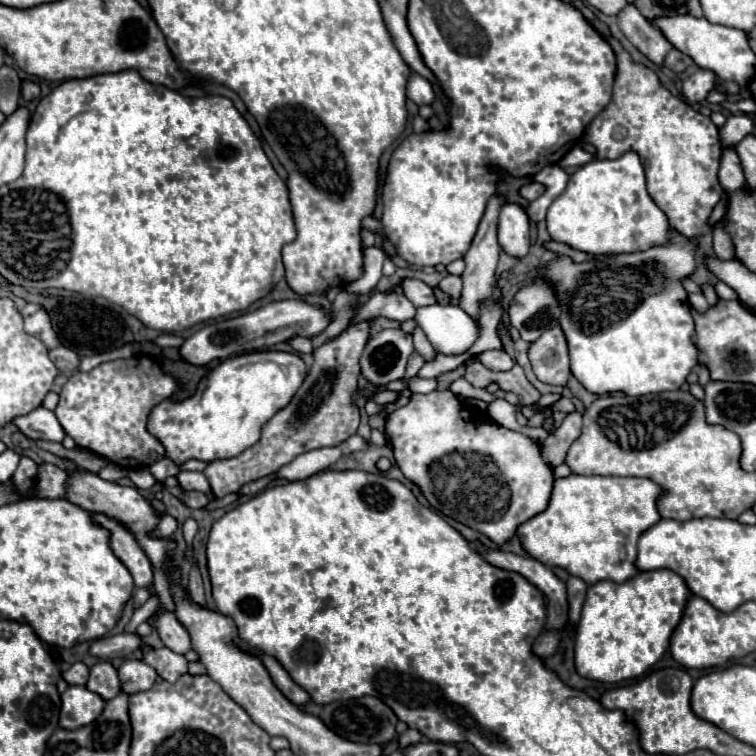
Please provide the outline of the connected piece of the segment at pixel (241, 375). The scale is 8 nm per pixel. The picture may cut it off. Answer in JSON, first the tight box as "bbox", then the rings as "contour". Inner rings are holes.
{"bbox":[149,350,305,464],"contour":[[[261,350],[227,358],[203,378],[197,396],[179,404],[165,400],[155,406],[149,418],[149,430],[161,440],[167,450],[165,456],[175,464],[191,458],[203,462],[233,458],[257,442],[261,426],[289,404],[305,374],[303,360],[289,352]]]}

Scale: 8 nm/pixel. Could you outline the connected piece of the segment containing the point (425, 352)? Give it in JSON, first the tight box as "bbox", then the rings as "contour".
{"bbox":[413,328,435,362],"contour":[[[415,328],[413,340],[415,340],[415,352],[417,352],[425,362],[429,362],[429,360],[435,358],[435,350],[433,350],[431,342],[425,338],[425,334],[421,332],[421,328]]]}

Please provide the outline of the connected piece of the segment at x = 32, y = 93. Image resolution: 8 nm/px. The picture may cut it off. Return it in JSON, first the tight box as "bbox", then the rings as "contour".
{"bbox":[21,82,41,102],"contour":[[[23,82],[21,84],[21,94],[23,94],[25,102],[31,102],[31,100],[35,100],[35,98],[41,96],[41,88],[35,82]]]}

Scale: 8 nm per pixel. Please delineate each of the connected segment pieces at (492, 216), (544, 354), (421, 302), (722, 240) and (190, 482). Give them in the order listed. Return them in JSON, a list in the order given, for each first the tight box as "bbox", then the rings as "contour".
[{"bbox":[459,192,505,318],"contour":[[[495,192],[489,202],[487,202],[487,208],[485,208],[485,214],[479,222],[479,230],[473,238],[473,244],[469,248],[469,252],[465,254],[465,272],[461,274],[463,278],[463,294],[461,294],[461,300],[459,300],[459,306],[469,312],[473,318],[479,316],[479,302],[489,298],[491,292],[493,292],[493,280],[495,280],[495,266],[497,266],[497,260],[499,260],[499,252],[501,252],[501,246],[497,242],[497,220],[499,220],[499,210],[501,206],[505,204],[505,198]]]},{"bbox":[529,326,569,386],"contour":[[[559,326],[547,330],[537,338],[529,348],[529,360],[533,364],[533,372],[541,382],[553,386],[567,386],[569,378],[569,352],[567,342]]]},{"bbox":[403,278,437,306],"contour":[[[405,278],[403,280],[403,292],[405,296],[413,302],[413,306],[431,306],[431,304],[437,304],[437,298],[433,294],[433,288],[427,286],[425,282],[421,280],[415,280],[415,278]]]},{"bbox":[713,224,735,260],"contour":[[[717,224],[715,230],[713,230],[713,250],[715,250],[715,256],[719,260],[731,260],[731,258],[735,258],[733,248],[731,248],[731,238],[721,228],[721,224]]]},{"bbox":[177,472,215,502],"contour":[[[179,472],[177,478],[179,478],[183,490],[197,490],[197,492],[207,494],[207,498],[211,502],[215,500],[215,494],[213,494],[213,490],[211,490],[211,486],[209,486],[209,482],[207,482],[203,472]]]}]

